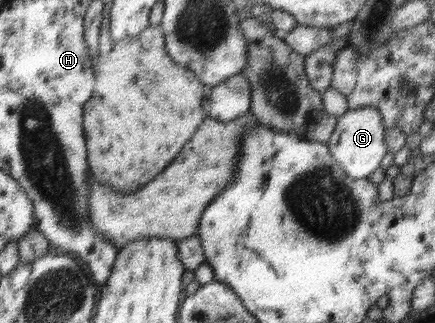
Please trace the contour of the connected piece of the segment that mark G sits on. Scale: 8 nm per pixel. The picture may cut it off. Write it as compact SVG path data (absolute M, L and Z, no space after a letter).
M376 108L349 109L342 117L338 117L336 127L326 143L327 149L352 179L367 178L381 167L380 161L388 153L385 142L387 130L383 124L383 117Z

